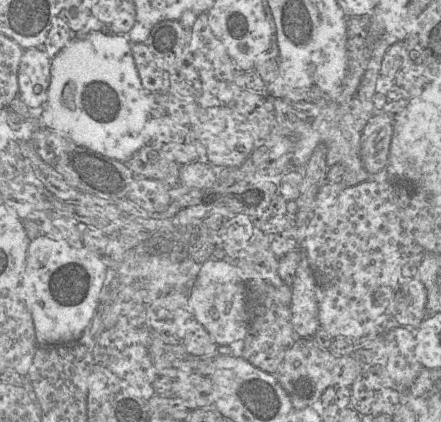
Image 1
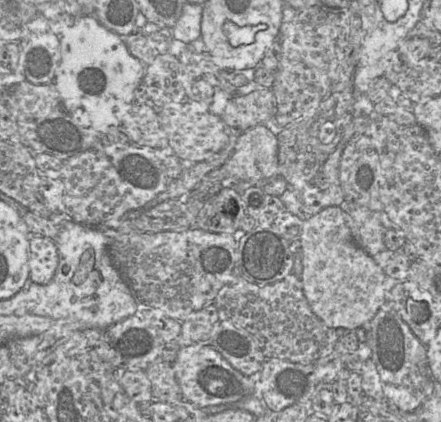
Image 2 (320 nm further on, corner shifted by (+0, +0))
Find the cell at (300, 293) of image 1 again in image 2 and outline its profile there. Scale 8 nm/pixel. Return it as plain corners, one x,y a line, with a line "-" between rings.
325,207
303,221
300,233
303,272
301,282
304,295
313,313
333,329
355,330
367,325
386,301
385,271
353,239
341,207

